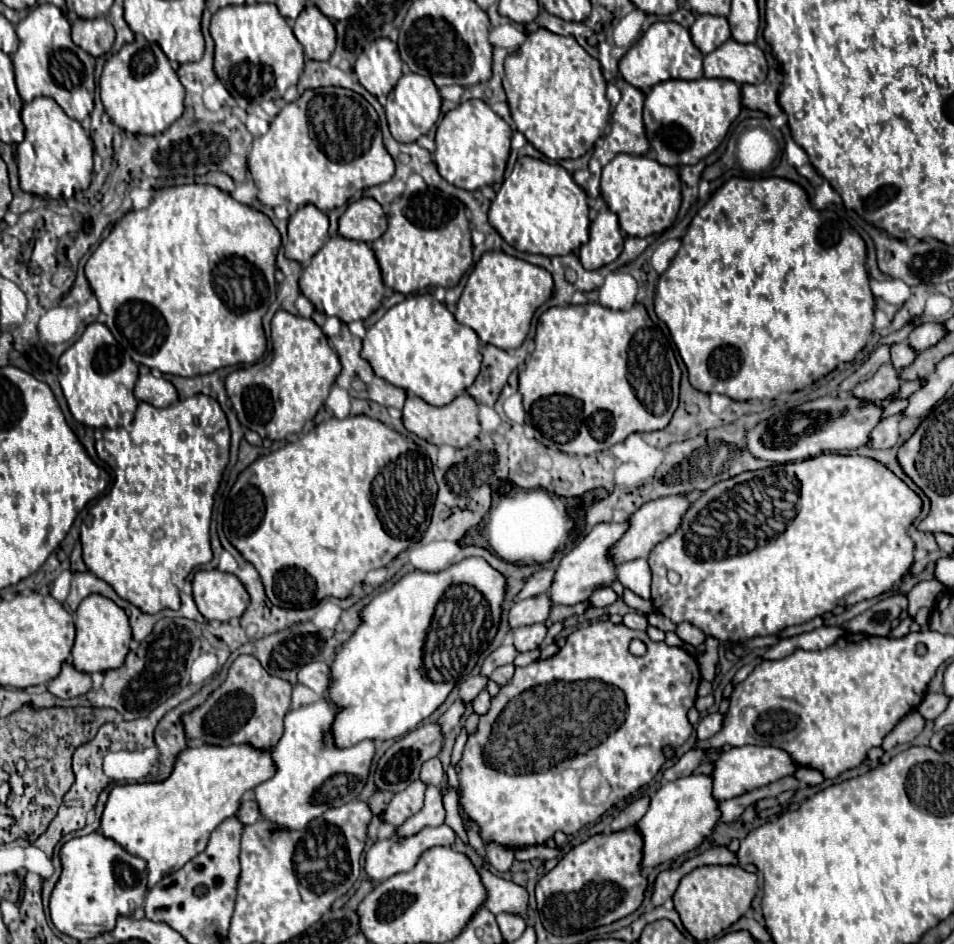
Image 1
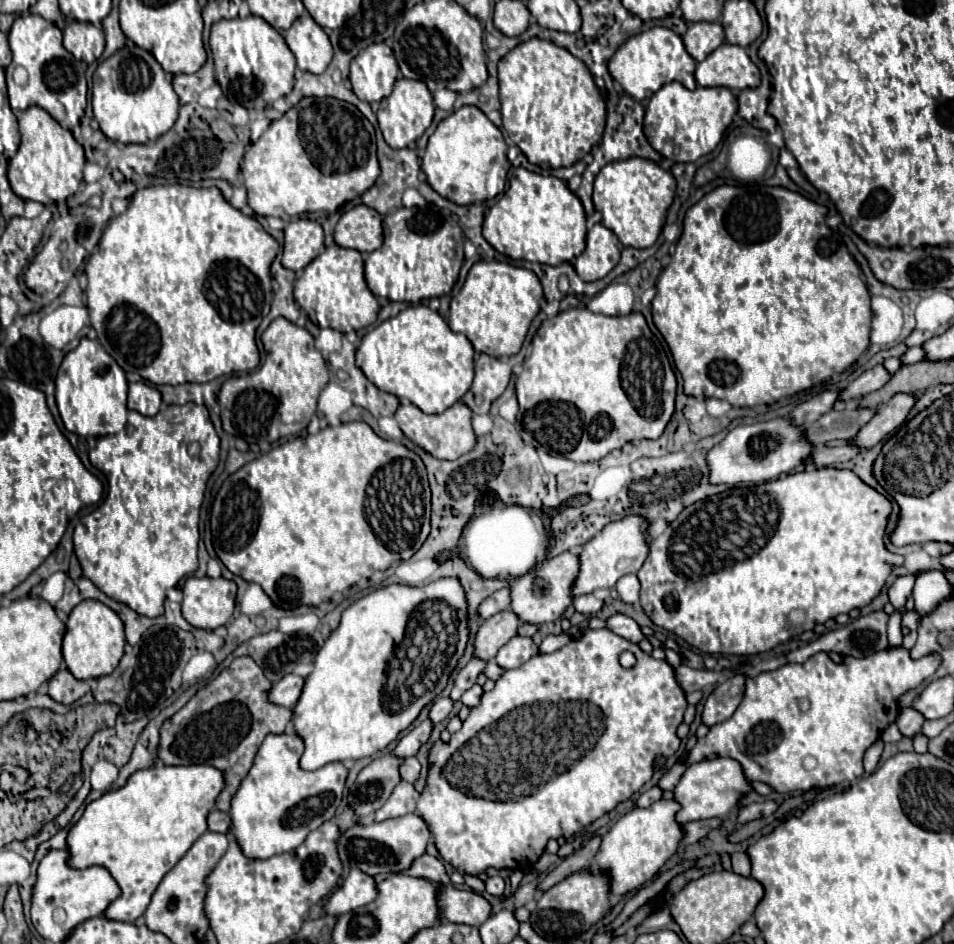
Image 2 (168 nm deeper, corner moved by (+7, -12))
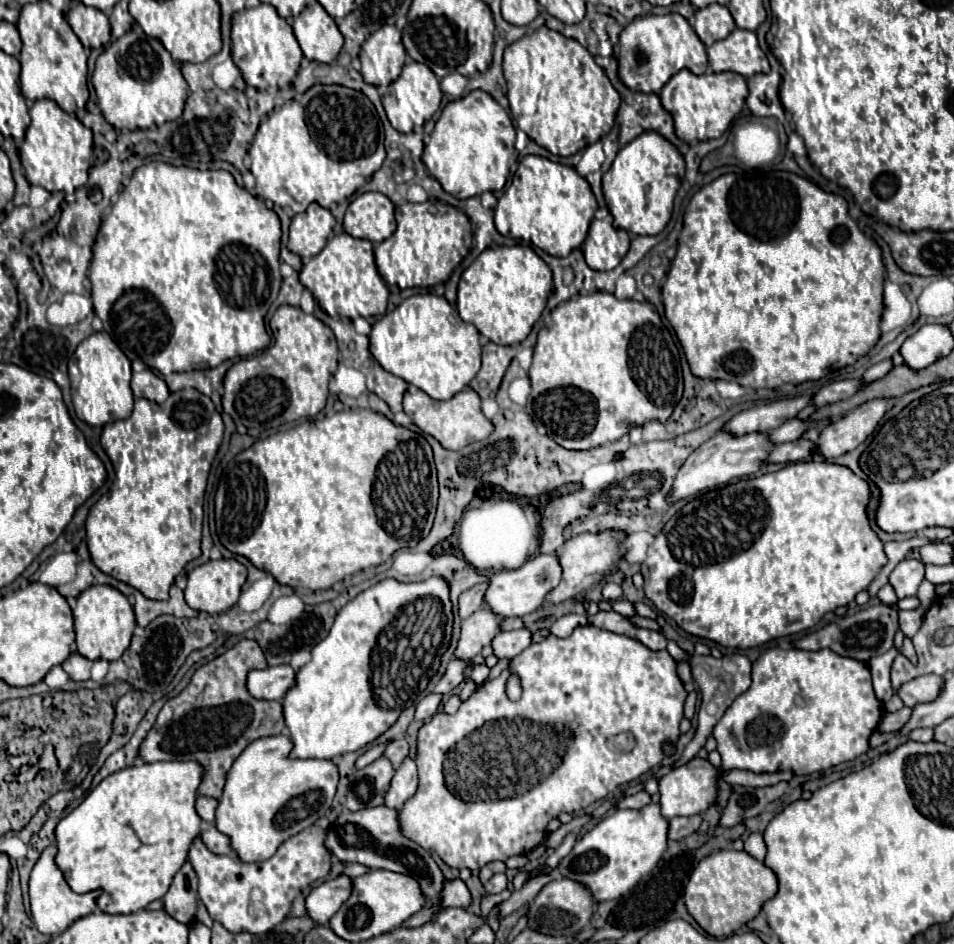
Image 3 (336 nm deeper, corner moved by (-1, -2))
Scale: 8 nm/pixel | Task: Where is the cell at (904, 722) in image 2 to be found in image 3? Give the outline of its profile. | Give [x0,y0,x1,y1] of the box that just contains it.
[878,706,912,734]

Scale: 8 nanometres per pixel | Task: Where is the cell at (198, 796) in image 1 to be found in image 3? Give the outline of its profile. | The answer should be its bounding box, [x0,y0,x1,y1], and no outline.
[56,762,204,914]

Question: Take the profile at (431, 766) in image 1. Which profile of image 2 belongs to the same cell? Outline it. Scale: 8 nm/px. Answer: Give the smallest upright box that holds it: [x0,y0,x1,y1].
[400,756,420,784]

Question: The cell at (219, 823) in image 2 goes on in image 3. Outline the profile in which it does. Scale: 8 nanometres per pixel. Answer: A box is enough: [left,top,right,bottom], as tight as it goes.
[196,796,218,822]

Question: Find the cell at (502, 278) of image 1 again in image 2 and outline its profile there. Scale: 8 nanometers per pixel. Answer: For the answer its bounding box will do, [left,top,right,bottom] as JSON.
[448,262,542,356]

